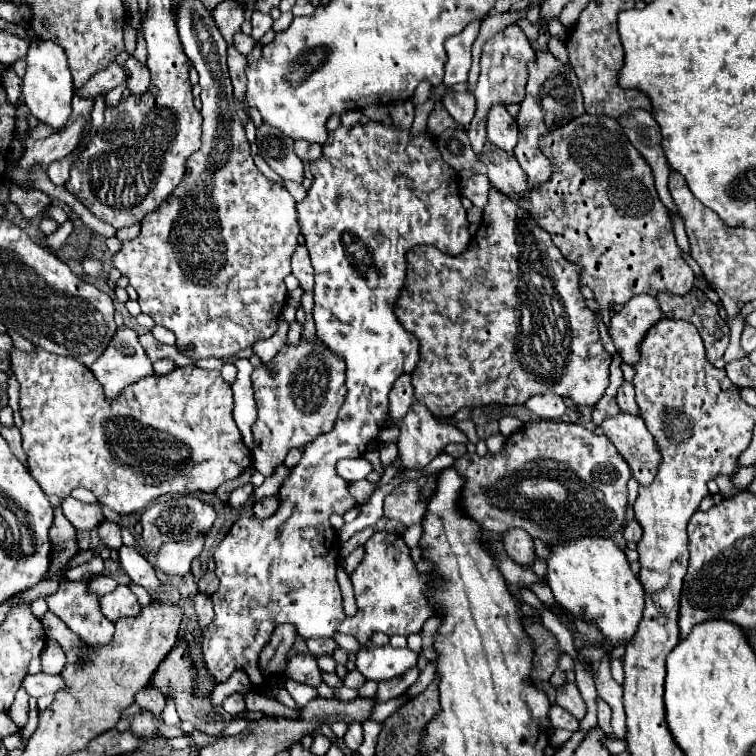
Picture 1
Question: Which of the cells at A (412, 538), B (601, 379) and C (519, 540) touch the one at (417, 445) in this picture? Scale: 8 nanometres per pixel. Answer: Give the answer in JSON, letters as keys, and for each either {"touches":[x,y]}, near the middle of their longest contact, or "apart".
{"A":"apart","B":{"touches":[427,408]},"C":"apart"}

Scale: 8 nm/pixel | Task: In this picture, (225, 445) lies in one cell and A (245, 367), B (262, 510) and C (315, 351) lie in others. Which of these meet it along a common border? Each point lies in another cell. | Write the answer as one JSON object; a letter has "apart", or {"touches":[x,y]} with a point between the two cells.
{"A":{"touches":[236,422]},"B":"apart","C":{"touches":[252,458]}}

